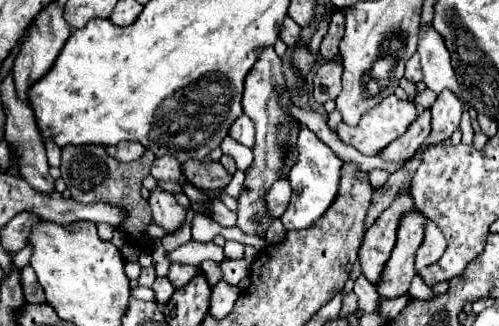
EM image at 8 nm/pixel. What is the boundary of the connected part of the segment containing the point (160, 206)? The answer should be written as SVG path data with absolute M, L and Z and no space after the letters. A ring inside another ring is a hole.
M155 190L155 192L151 192L149 204L151 204L151 210L153 210L155 224L165 228L167 234L173 234L183 226L187 210L177 204L173 194L169 194L165 190Z

